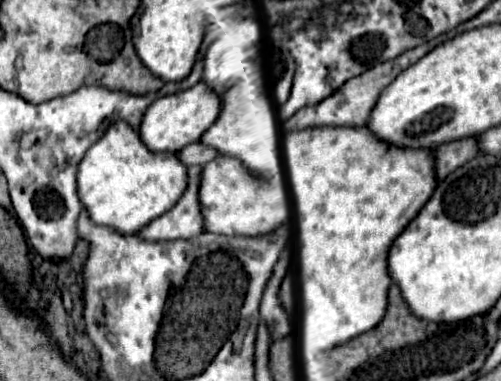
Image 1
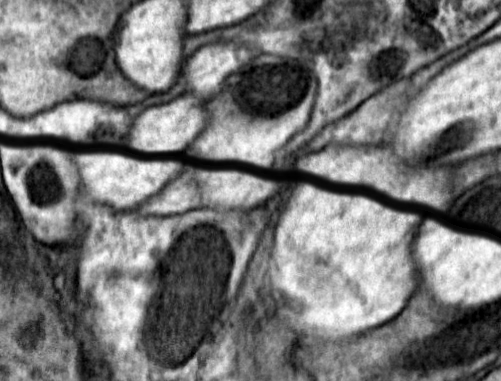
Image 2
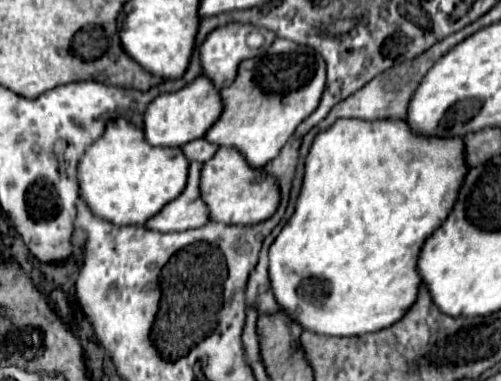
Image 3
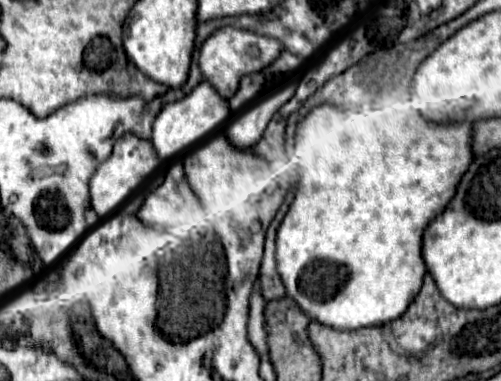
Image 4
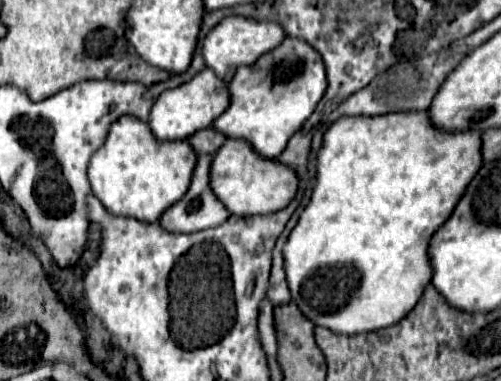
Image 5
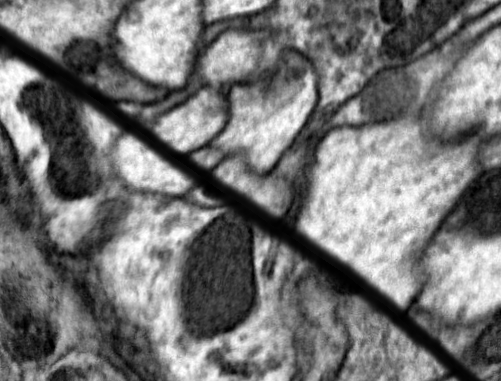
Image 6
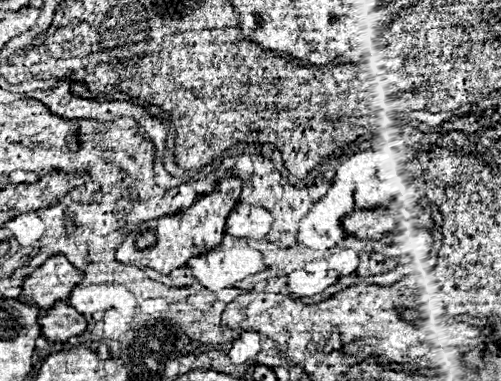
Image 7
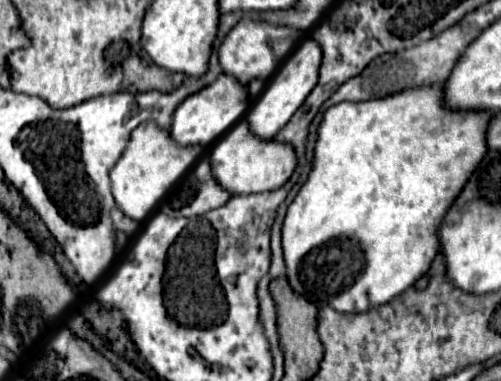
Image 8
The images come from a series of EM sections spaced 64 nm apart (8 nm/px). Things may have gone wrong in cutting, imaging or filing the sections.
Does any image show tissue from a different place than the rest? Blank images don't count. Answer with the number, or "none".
7

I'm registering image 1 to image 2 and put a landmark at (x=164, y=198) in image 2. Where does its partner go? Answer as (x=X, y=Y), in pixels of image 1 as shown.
(x=175, y=221)

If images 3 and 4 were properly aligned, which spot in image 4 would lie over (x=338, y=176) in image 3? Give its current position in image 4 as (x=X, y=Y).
(x=331, y=154)

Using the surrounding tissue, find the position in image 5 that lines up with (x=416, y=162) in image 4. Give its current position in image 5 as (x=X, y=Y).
(x=419, y=174)

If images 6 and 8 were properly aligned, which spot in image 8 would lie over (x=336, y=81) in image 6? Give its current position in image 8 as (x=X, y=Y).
(x=334, y=61)

